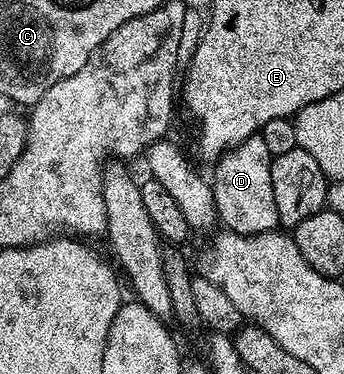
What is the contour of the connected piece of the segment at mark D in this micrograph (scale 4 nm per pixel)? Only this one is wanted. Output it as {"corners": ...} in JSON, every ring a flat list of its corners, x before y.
{"corners":[[258,135,248,137,227,153,220,154,210,184,216,215,225,230,245,235,271,233,280,225,278,207,274,207,274,187,270,187,272,159,266,143]]}

